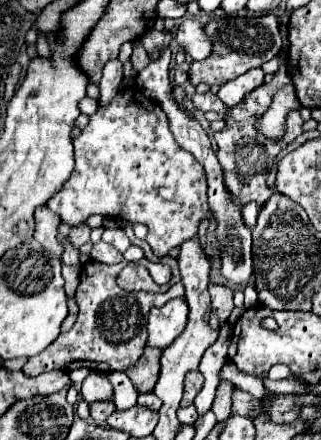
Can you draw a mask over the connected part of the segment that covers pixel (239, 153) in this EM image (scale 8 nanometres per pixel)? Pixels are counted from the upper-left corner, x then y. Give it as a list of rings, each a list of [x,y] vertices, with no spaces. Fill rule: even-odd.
[[[285,64],[279,68],[279,72],[273,76],[271,82],[251,90],[249,94],[243,96],[243,102],[227,108],[219,96],[207,92],[207,94],[195,94],[193,96],[193,104],[195,108],[199,110],[215,110],[215,112],[221,112],[225,114],[225,128],[217,134],[213,134],[215,138],[215,144],[217,144],[217,158],[221,162],[221,168],[225,172],[225,186],[227,190],[231,190],[231,194],[235,194],[235,198],[239,198],[241,204],[247,204],[249,200],[255,200],[255,202],[267,202],[267,198],[271,196],[271,188],[267,186],[267,174],[273,166],[273,160],[275,156],[289,144],[293,142],[303,130],[301,130],[301,124],[303,124],[303,118],[297,110],[289,112],[287,114],[287,132],[285,136],[279,140],[279,142],[273,142],[269,138],[265,138],[259,130],[257,130],[257,120],[267,112],[267,106],[271,106],[273,102],[273,96],[291,82],[289,74],[287,74],[287,68]]]

